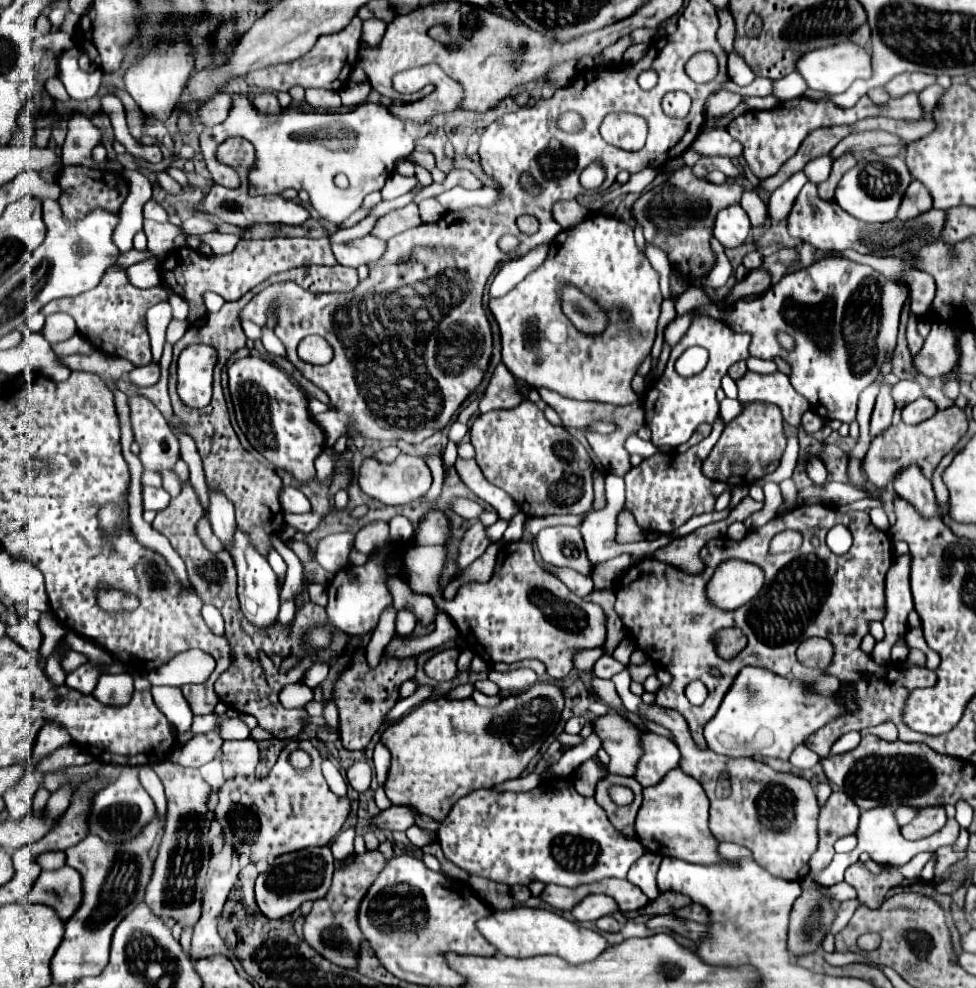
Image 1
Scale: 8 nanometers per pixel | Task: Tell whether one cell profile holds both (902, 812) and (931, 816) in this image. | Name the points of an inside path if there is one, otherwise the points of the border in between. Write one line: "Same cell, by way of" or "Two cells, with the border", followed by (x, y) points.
Two cells, with the border (901, 828), (904, 827), (904, 825), (910, 823), (910, 821), (913, 821), (916, 818), (916, 815), (919, 813), (919, 810)

